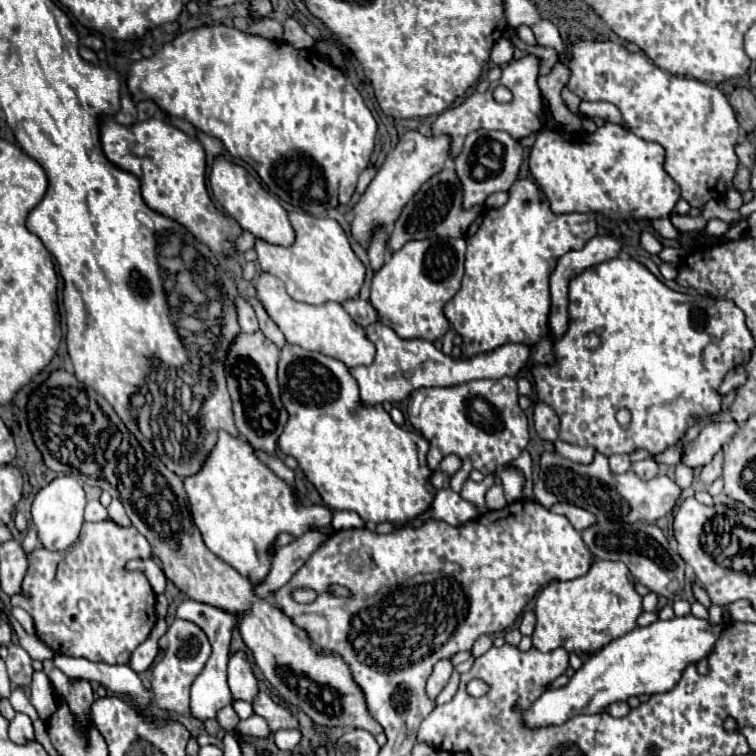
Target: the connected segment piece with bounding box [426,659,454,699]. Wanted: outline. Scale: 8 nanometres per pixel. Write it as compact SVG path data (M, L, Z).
M448 659L438 661L438 663L434 665L434 671L432 671L432 675L430 675L430 679L428 679L428 685L426 685L426 695L428 695L430 699L436 699L436 695L446 687L452 671L454 671L454 667L452 667L452 663L450 663Z

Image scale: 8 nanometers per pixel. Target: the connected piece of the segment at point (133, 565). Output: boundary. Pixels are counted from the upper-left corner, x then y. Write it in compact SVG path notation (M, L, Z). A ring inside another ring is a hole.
M144 559L144 561L130 561L128 563L128 569L130 571L134 571L134 569L140 569L146 577L148 577L148 581L150 581L150 585L152 585L152 589L155 594L162 594L166 588L166 577L164 577L164 573L162 573L162 569L158 567L158 563L154 561L154 559Z

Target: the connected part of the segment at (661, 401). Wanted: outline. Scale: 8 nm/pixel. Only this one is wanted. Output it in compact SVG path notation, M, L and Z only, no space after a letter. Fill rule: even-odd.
M610 259L606 263L600 263L596 267L586 269L584 273L580 273L578 277L574 277L570 281L570 327L566 331L566 335L554 343L554 363L550 367L532 367L532 377L536 383L536 391L538 391L538 399L546 401L556 415L560 417L560 441L566 441L570 445L580 445L580 447L594 447L598 453L602 453L604 457L610 455L632 455L636 449L646 449L652 455L662 453L668 445L678 443L690 425L694 425L694 421L698 417L706 417L712 415L720 409L722 405L722 395L718 393L718 387L722 383L722 379L738 365L744 365L754 349L754 339L752 333L748 331L746 323L744 323L744 313L728 299L716 299L710 295L688 295L688 293L678 293L670 287L666 287L660 279L656 279L642 263L634 261L634 259ZM620 407L630 409L632 413L632 423L628 431L622 431L622 427L616 421L616 411Z

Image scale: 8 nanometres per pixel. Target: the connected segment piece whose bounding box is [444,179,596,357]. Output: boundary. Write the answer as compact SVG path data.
M532 179L516 181L502 207L486 209L464 235L468 249L462 287L444 307L450 325L462 335L464 357L496 345L544 337L548 277L564 253L582 249L594 235L596 213L554 215Z

